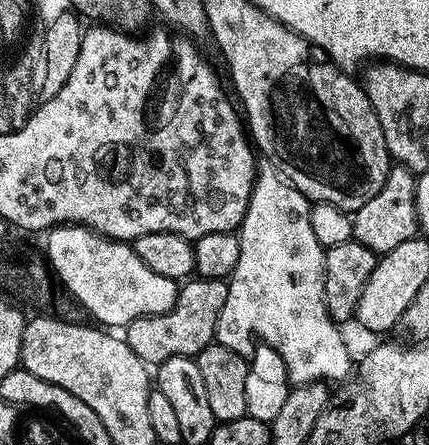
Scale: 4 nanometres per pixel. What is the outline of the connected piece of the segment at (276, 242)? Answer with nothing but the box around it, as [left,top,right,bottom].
[215,170,353,387]

